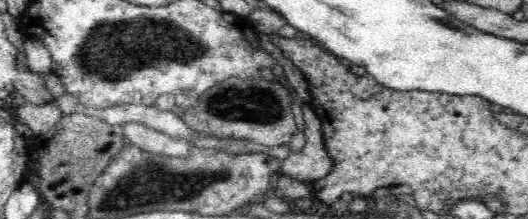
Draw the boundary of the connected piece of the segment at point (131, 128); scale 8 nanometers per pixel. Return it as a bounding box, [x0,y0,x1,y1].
[121,121,192,156]

